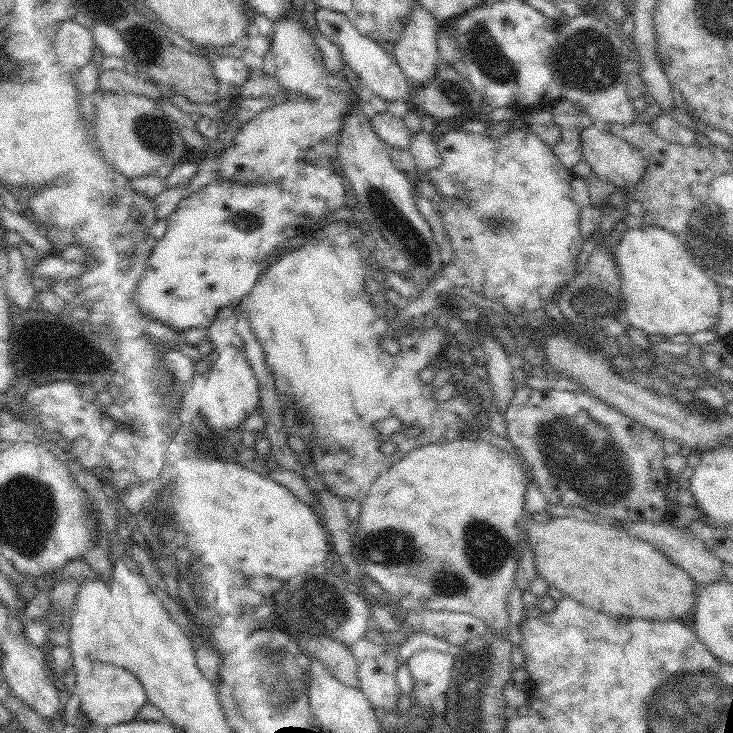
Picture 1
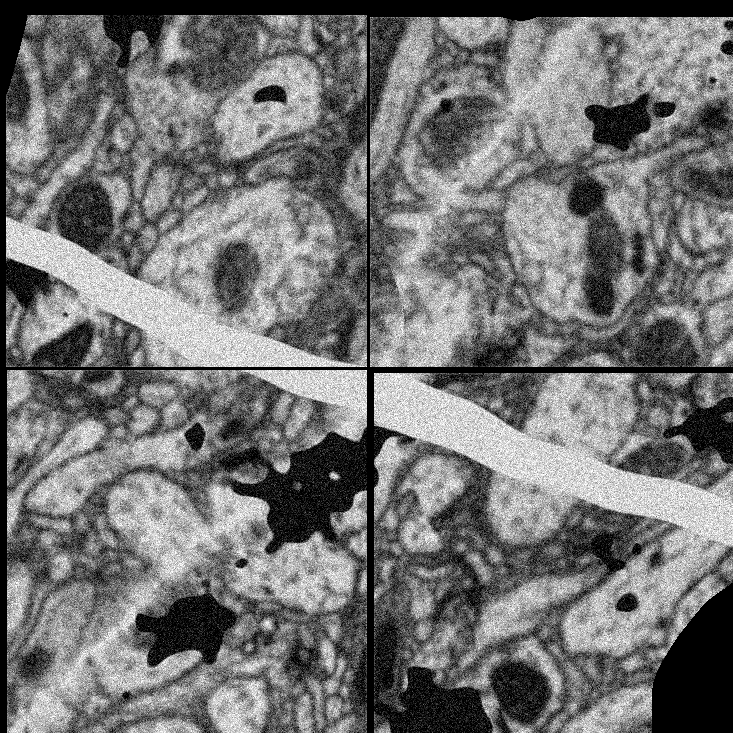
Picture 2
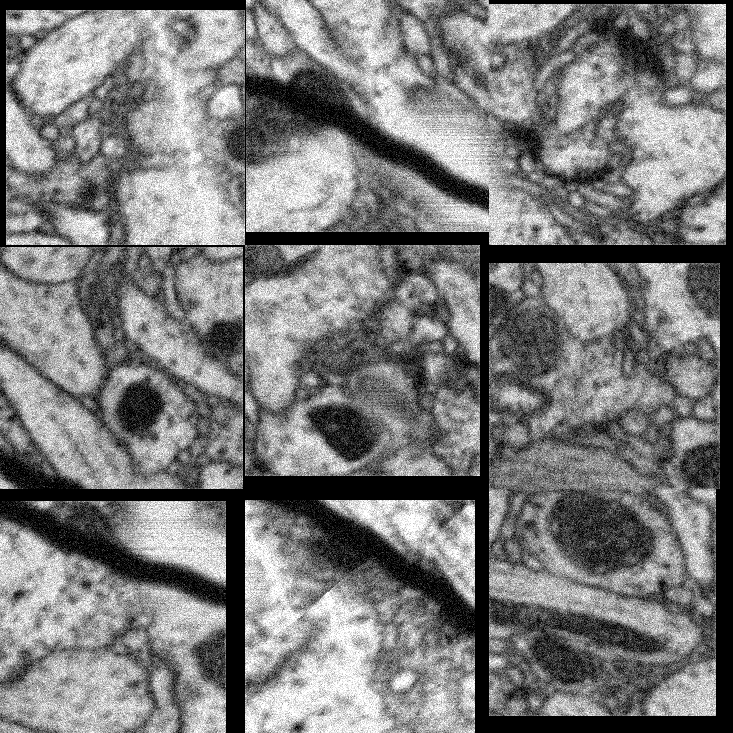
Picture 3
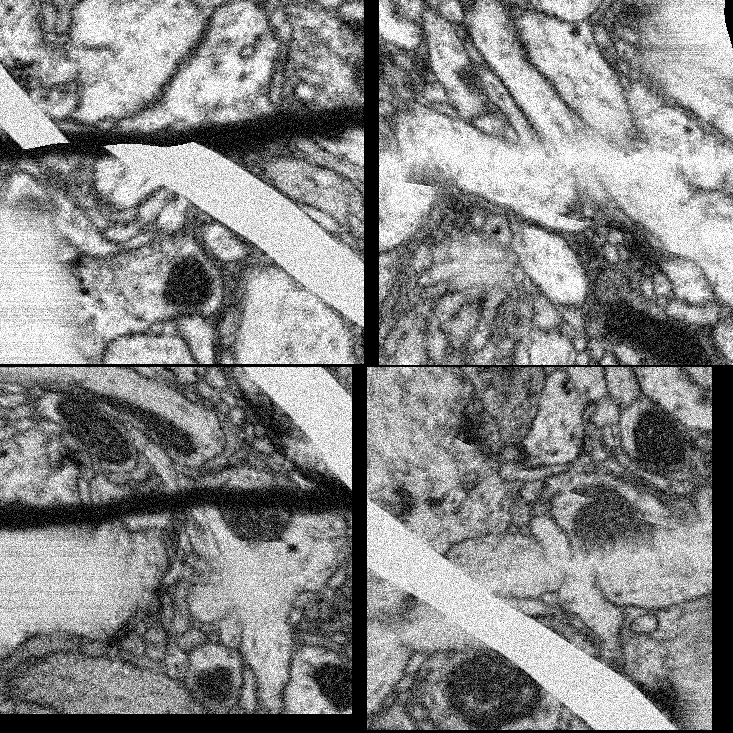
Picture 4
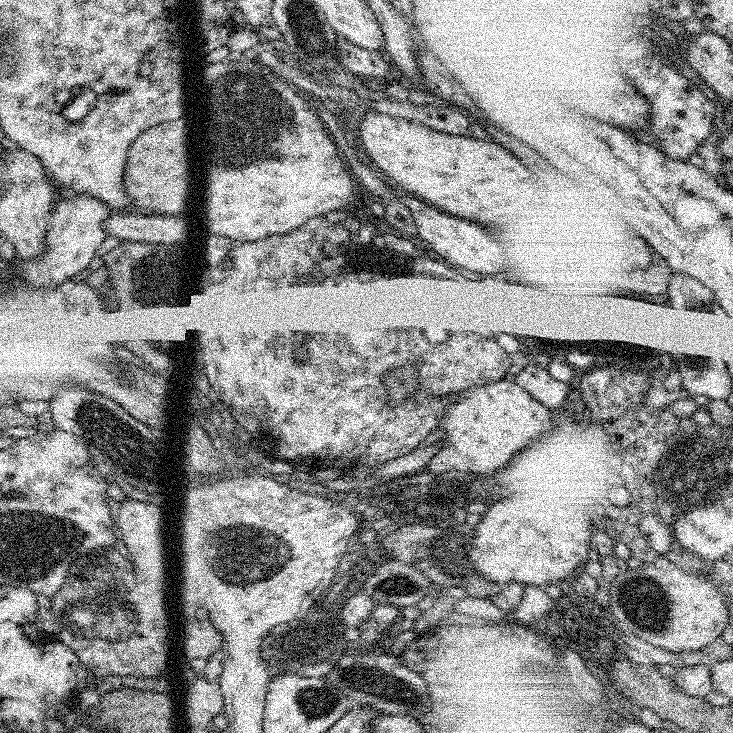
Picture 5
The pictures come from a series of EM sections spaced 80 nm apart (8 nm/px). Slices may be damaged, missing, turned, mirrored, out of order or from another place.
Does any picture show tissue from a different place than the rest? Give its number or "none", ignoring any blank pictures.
none

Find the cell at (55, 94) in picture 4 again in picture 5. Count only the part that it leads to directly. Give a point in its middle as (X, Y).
(407, 465)

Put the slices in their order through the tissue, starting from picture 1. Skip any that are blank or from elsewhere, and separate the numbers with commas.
1, 2, 3, 4, 5

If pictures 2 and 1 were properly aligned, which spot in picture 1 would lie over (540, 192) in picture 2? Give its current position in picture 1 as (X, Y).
(496, 494)

